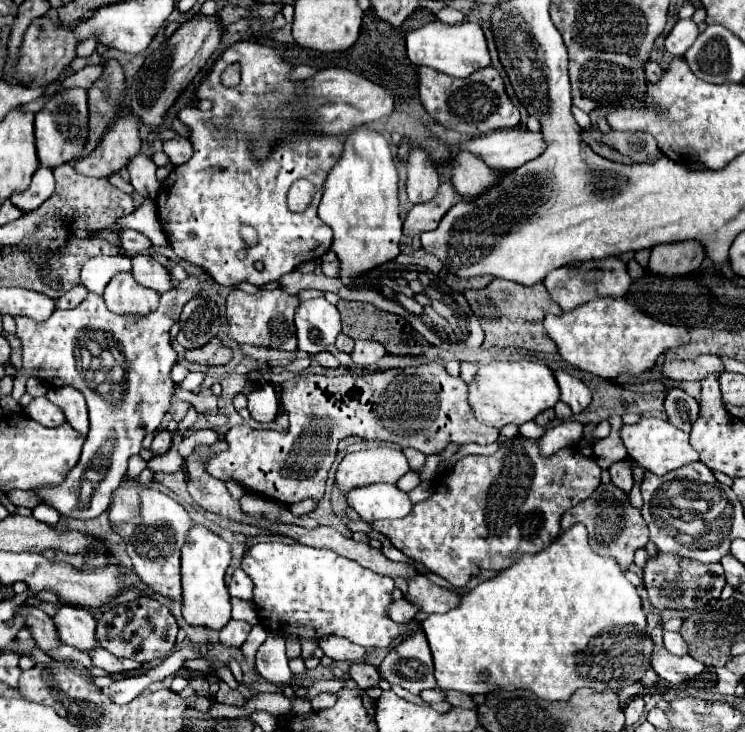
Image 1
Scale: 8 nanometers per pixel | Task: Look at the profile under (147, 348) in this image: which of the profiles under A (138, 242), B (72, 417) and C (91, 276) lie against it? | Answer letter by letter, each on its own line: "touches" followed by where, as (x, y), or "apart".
A: apart
B: touches (84, 399)
C: touches (96, 293)

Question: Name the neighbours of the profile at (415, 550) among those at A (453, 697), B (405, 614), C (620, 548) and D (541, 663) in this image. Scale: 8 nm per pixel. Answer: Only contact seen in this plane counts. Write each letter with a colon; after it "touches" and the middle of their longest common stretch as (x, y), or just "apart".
A: apart
B: apart
C: touches (575, 504)
D: touches (532, 552)

